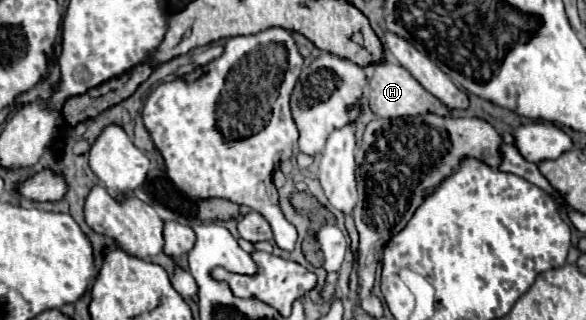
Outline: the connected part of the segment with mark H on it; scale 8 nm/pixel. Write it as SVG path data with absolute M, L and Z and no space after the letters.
M382 61L374 65L374 75L370 79L370 109L378 117L394 119L394 117L408 117L408 115L424 115L424 113L434 113L446 117L450 111L446 105L442 105L434 95L430 95L402 65Z

